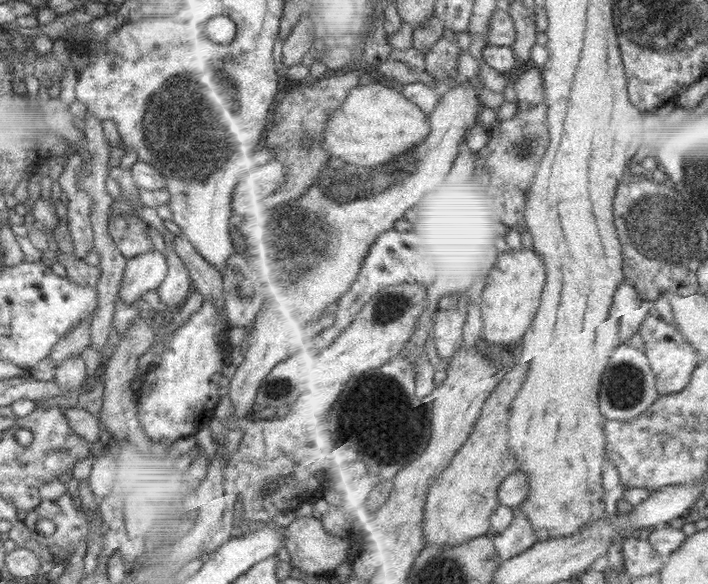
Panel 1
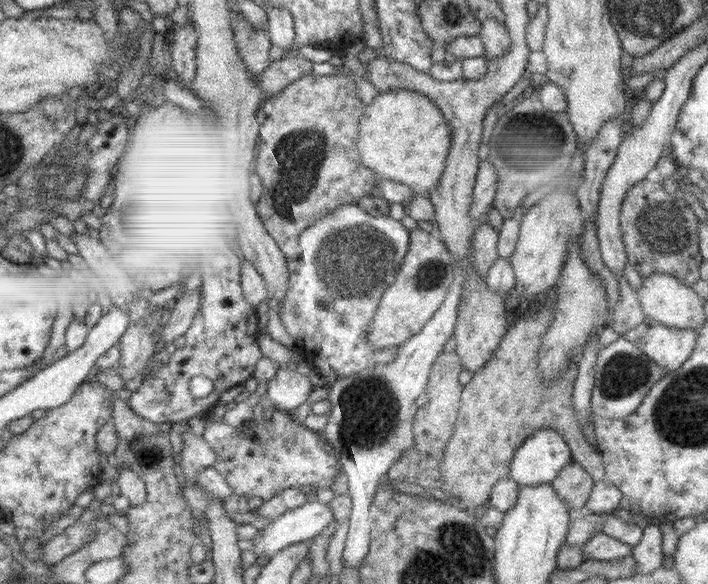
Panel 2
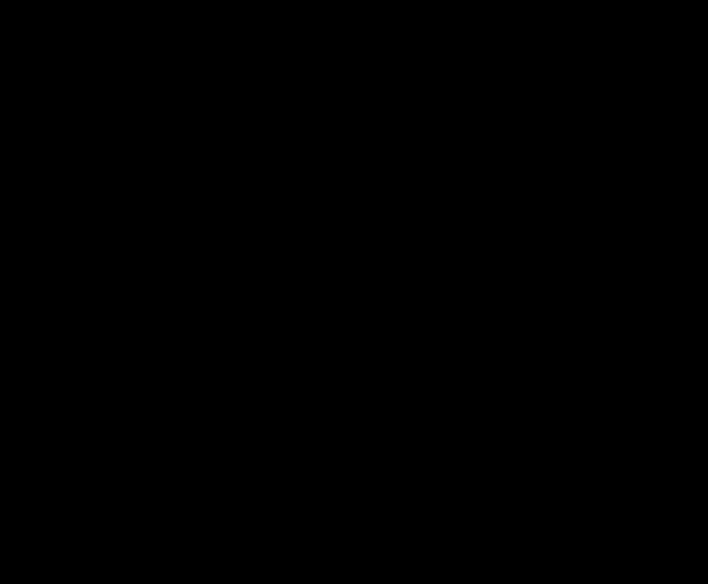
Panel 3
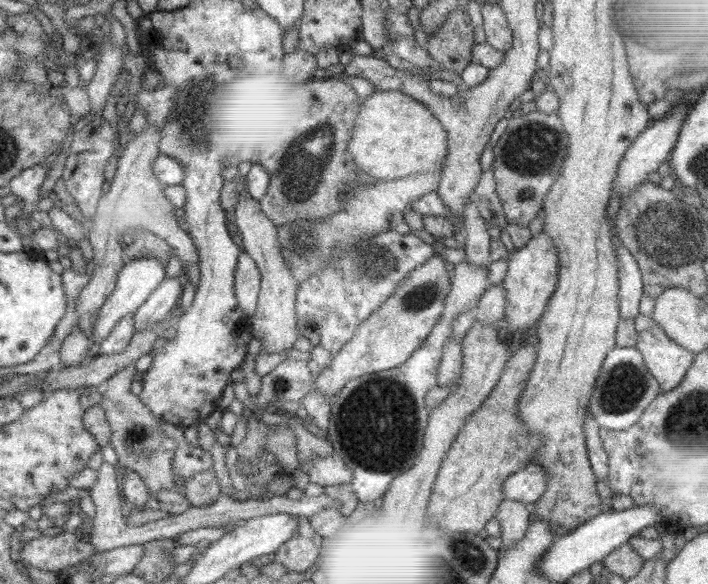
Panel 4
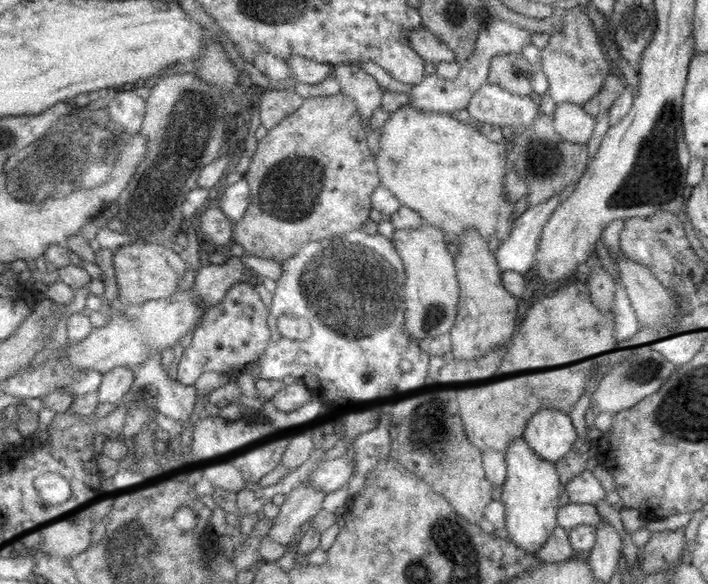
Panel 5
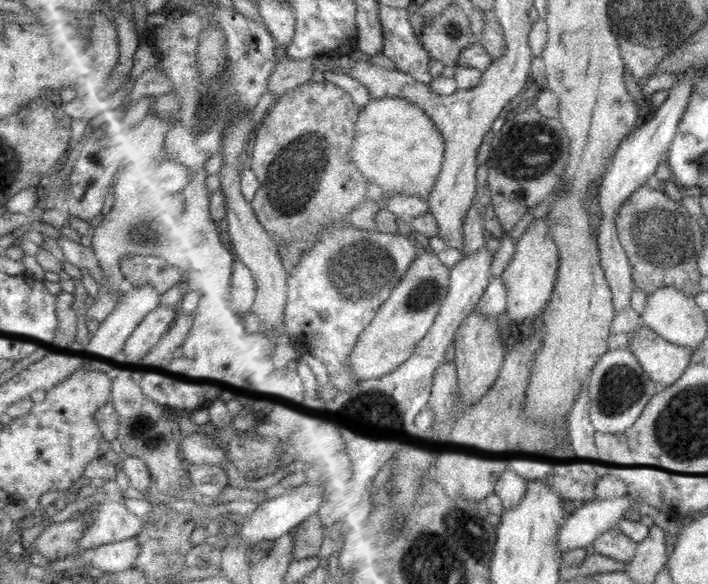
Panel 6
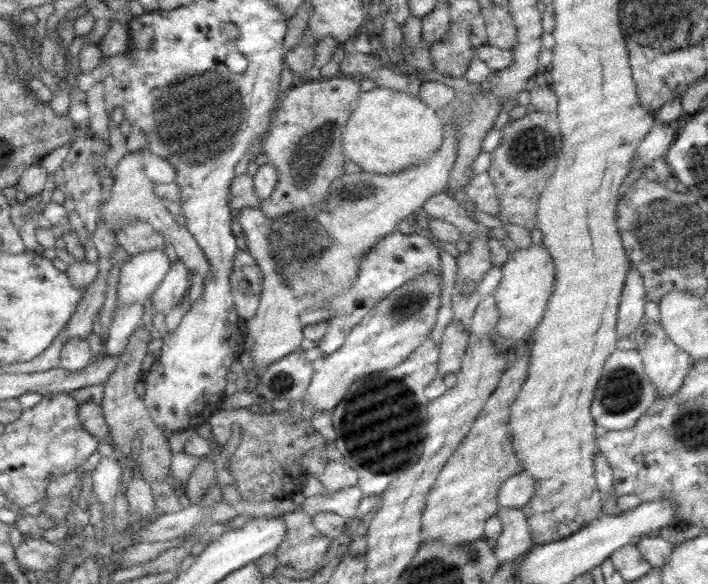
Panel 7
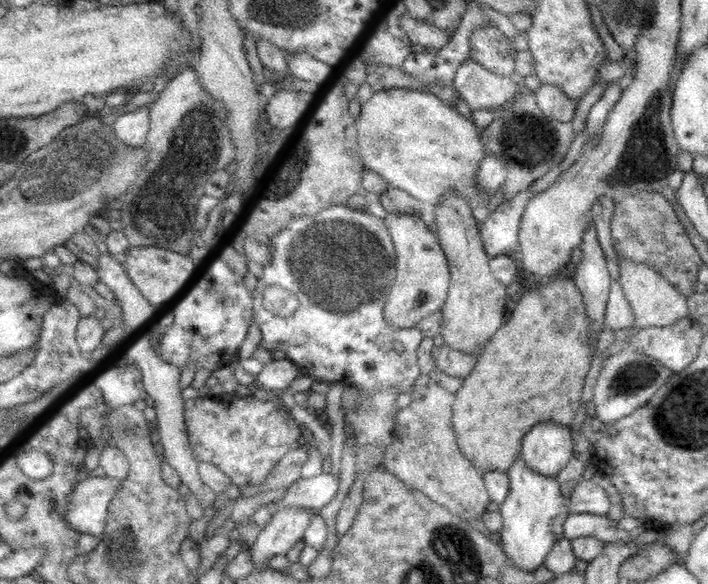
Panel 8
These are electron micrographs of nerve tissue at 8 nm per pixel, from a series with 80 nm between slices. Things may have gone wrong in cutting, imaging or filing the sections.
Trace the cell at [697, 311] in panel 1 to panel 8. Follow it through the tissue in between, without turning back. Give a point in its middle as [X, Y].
[654, 303]

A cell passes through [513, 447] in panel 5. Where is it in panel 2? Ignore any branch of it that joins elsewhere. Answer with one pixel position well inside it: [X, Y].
[532, 531]

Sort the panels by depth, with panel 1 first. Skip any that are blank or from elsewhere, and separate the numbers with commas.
1, 7, 4, 6, 2, 8, 5

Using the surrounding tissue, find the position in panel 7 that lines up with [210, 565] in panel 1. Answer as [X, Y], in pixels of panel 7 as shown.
[202, 563]

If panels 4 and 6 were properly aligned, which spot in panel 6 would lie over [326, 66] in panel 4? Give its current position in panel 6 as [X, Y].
[321, 67]

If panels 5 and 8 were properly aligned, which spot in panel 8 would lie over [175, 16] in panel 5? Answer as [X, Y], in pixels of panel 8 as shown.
[183, 19]

